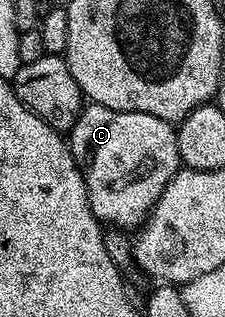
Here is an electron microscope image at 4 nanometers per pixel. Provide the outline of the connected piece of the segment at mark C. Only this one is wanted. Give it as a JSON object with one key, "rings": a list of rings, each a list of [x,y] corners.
{"rings":[[[87,103],[68,133],[70,152],[86,179],[94,217],[119,230],[137,229],[166,184],[183,167],[175,125],[143,112],[121,112]]]}

